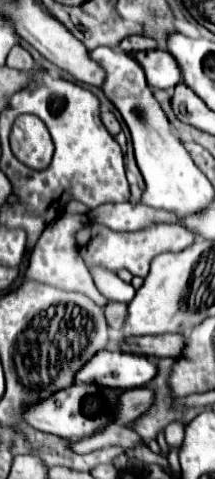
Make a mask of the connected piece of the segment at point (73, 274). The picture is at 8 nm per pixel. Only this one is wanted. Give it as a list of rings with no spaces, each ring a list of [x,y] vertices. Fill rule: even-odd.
[[[63,213],[59,219],[55,219],[41,235],[41,239],[37,241],[37,247],[33,251],[33,263],[27,267],[25,275],[21,277],[21,283],[25,281],[37,281],[37,283],[47,283],[51,287],[57,289],[65,289],[65,291],[81,291],[83,295],[87,295],[89,299],[93,299],[97,305],[107,305],[107,299],[97,291],[79,251],[75,249],[75,235],[77,231],[81,231],[85,225],[89,223],[87,215],[71,215],[71,213]]]

